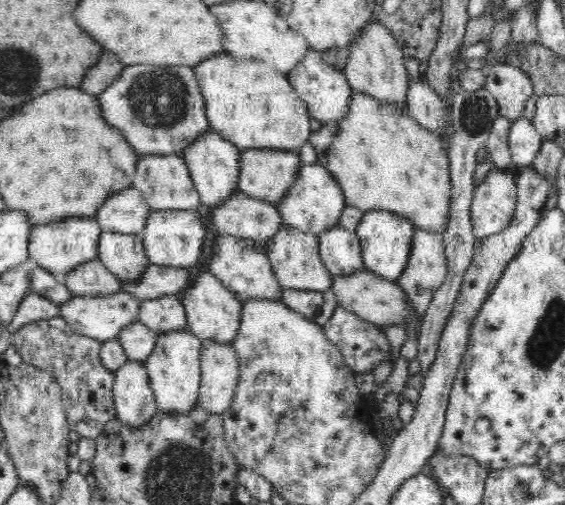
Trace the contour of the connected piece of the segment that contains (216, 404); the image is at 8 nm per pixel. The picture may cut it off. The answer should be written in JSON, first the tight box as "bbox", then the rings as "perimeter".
{"bbox":[198,340,239,414],"perimeter":[[[203,340],[200,349],[201,387],[198,407],[212,414],[226,412],[239,383],[239,363],[231,343]]]}

